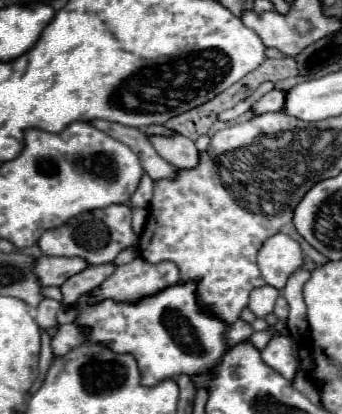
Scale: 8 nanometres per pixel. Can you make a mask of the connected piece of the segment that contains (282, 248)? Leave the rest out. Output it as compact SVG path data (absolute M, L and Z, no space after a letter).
M275 233L265 241L265 245L261 245L257 253L257 263L265 283L283 289L287 277L293 271L301 269L303 251L293 237L285 233Z

